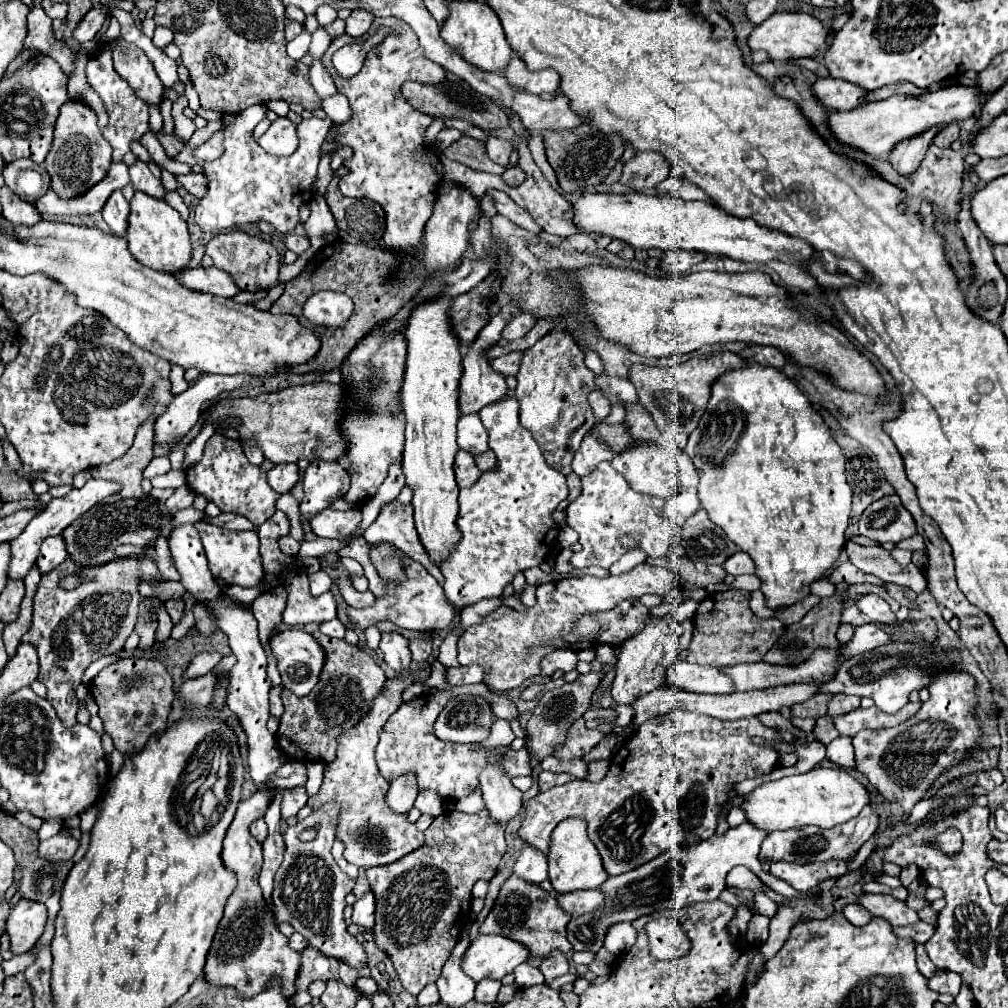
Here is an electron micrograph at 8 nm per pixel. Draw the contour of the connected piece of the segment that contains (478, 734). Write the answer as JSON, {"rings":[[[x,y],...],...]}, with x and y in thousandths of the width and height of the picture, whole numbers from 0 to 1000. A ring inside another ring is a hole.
{"rings":[[[454,690],[437,706],[431,726],[437,734],[478,736],[486,730],[492,708],[478,690]]]}

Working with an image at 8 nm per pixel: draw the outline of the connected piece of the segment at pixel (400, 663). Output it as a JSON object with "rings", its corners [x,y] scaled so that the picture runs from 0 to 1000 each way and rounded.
{"rings":[[[379,627],[379,637],[377,637],[377,645],[381,647],[381,653],[385,655],[385,661],[395,667],[395,669],[403,669],[407,665],[409,659],[409,651],[407,651],[407,643],[405,643],[405,635],[397,629],[383,629]]]}

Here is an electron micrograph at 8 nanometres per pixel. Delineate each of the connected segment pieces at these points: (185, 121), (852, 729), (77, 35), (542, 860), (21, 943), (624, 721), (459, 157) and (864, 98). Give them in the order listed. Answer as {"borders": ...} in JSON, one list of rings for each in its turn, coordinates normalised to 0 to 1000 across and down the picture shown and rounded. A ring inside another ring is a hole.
{"borders":[[[[183,83],[173,85],[173,89],[179,93],[179,97],[173,101],[173,107],[171,107],[173,125],[175,125],[175,135],[177,135],[177,139],[179,139],[181,143],[187,143],[187,139],[190,137],[194,125],[192,125],[192,121],[190,121],[188,117],[185,117],[185,115],[181,113],[181,109],[187,105],[187,99],[185,99],[185,95],[183,95]]],[[[901,696],[895,704],[891,704],[891,708],[879,708],[873,706],[869,700],[863,702],[849,702],[841,708],[829,710],[825,712],[827,722],[833,726],[833,730],[849,730],[853,724],[875,724],[875,722],[885,722],[895,718],[897,714],[901,714],[905,708],[909,708],[909,704],[913,702],[911,698]]],[[[101,6],[99,10],[89,10],[89,12],[77,22],[77,26],[73,28],[71,40],[77,42],[77,44],[91,40],[91,38],[95,36],[95,32],[101,28],[101,24],[103,24],[105,18],[109,18],[109,12],[105,10],[105,6]]],[[[518,839],[518,845],[510,857],[510,865],[514,871],[526,877],[538,877],[544,871],[544,853],[530,841]]],[[[22,891],[10,905],[6,925],[10,929],[10,942],[14,946],[28,944],[46,919],[46,899],[42,895]]],[[[605,694],[603,700],[607,700],[607,702],[613,706],[613,714],[611,714],[611,718],[615,718],[615,720],[623,720],[623,718],[627,716],[627,702],[625,702],[625,700],[615,700],[615,698],[609,698],[607,694]]],[[[458,135],[454,141],[450,141],[444,149],[440,149],[440,153],[452,161],[458,161],[462,165],[466,165],[468,169],[476,169],[476,171],[486,171],[486,173],[496,173],[502,167],[490,163],[484,155],[482,155],[482,147],[480,141],[474,141],[466,135]]],[[[812,77],[808,81],[808,93],[825,109],[847,109],[861,103],[861,89],[831,77]]]]}

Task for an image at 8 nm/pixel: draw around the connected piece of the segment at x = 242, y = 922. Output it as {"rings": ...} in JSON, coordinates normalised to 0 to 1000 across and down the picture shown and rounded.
{"rings":[[[254,786],[250,792],[238,796],[234,810],[224,825],[220,853],[224,861],[236,869],[236,879],[226,891],[222,911],[216,919],[216,925],[206,944],[202,968],[210,976],[236,980],[238,988],[252,988],[274,966],[280,970],[282,988],[290,990],[294,984],[292,972],[298,960],[298,948],[296,944],[286,940],[286,931],[278,927],[278,923],[274,921],[272,907],[266,905],[266,901],[262,901],[260,881],[256,877],[256,867],[260,861],[260,837],[248,827],[248,817],[260,812],[264,802],[266,790],[262,790],[262,786]]]}

